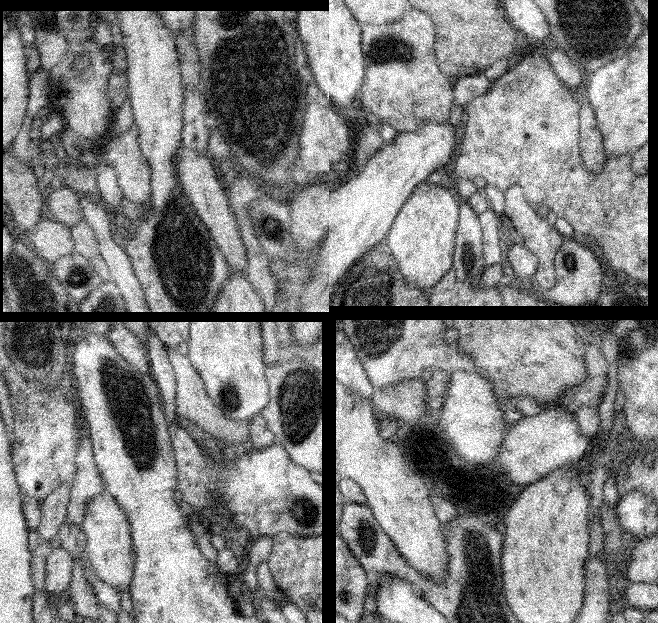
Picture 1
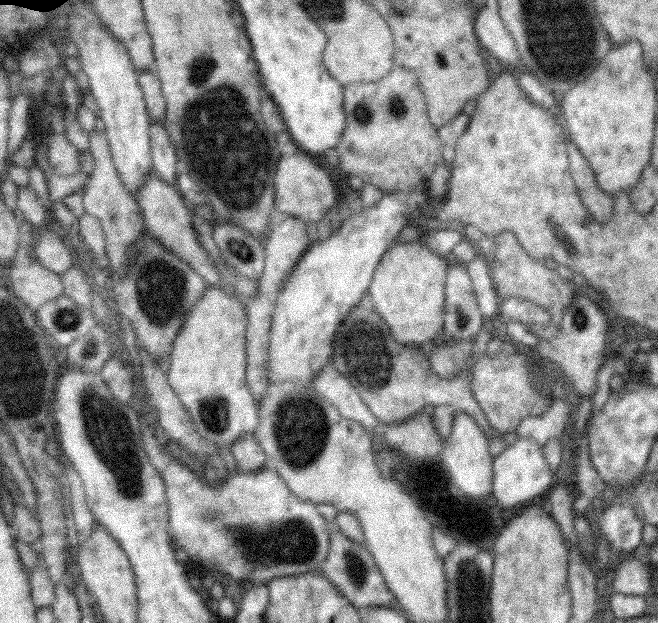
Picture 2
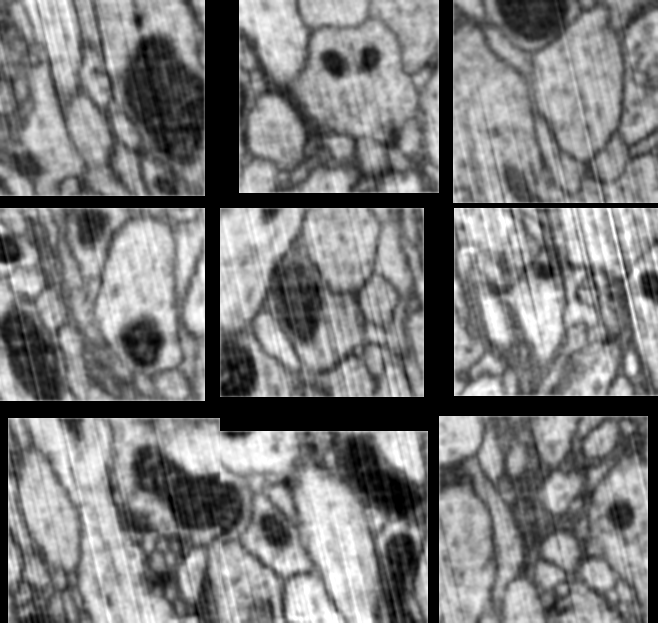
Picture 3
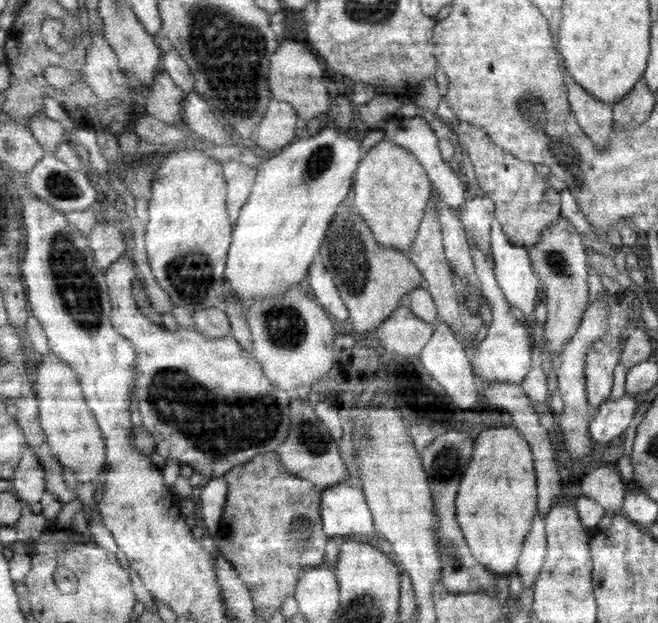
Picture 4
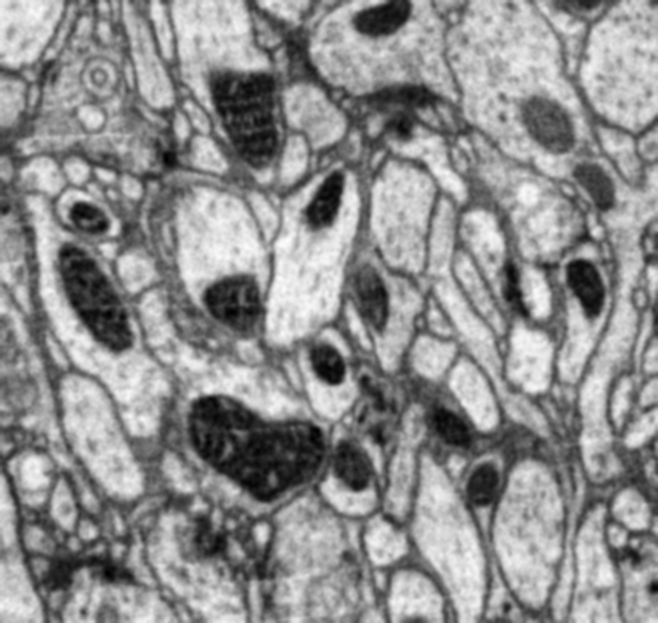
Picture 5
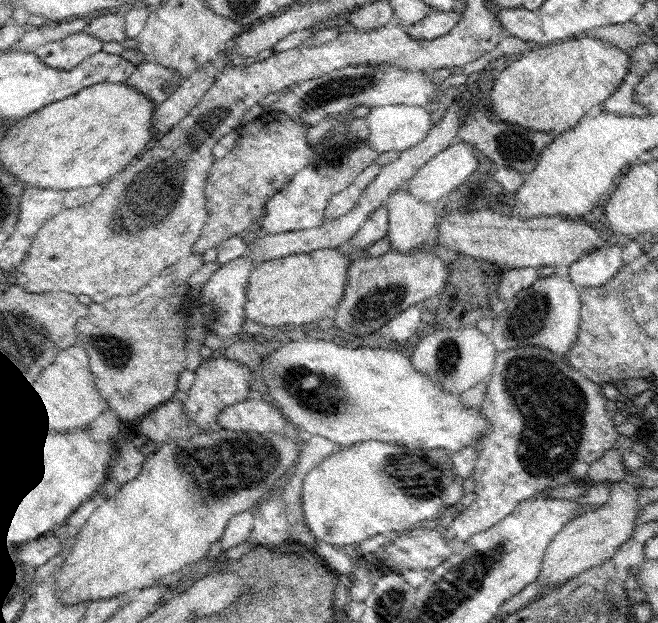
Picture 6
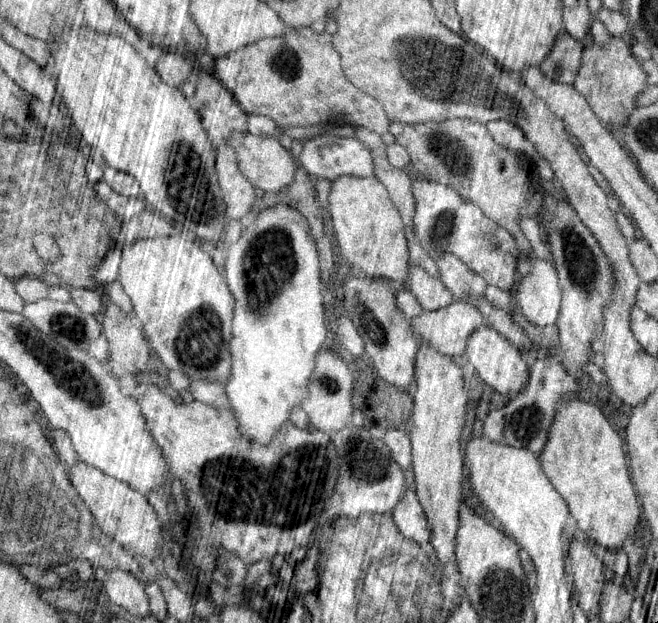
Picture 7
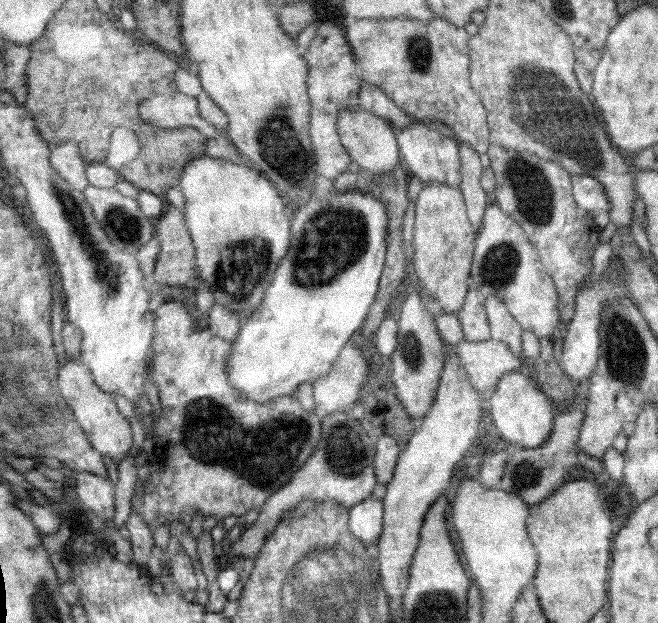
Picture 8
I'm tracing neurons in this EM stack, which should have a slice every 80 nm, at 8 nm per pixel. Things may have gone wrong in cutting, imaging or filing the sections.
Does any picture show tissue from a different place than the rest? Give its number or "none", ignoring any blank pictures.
none

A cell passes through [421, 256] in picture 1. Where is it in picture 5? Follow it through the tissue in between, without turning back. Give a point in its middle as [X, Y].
[401, 199]

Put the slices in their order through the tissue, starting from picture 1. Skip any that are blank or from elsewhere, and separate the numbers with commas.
1, 2, 3, 4, 5, 6, 7, 8

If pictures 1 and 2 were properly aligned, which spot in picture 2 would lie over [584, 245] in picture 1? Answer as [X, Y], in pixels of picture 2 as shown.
[596, 290]

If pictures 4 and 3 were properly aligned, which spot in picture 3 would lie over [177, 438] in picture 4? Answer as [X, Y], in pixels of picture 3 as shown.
[153, 515]

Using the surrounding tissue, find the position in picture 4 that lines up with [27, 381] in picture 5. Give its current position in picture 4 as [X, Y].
[3, 355]

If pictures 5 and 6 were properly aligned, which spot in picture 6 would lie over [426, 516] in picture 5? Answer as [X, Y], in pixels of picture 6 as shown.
[564, 209]

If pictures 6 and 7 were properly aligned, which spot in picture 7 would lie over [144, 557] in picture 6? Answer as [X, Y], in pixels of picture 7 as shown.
[88, 91]

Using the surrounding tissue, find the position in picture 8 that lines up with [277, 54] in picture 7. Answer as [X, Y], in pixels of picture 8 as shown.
[411, 30]

